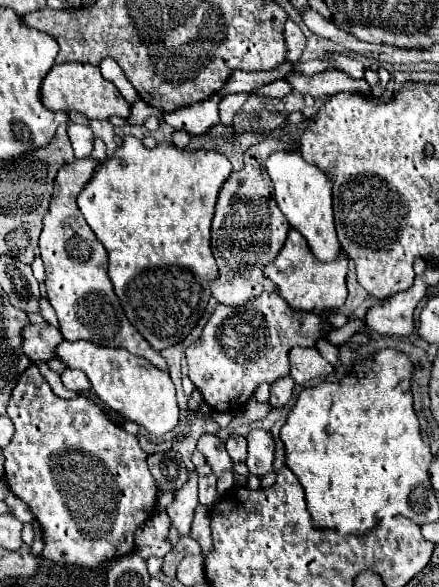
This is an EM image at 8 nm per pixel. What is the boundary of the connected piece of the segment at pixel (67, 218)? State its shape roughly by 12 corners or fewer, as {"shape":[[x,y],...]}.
{"shape":[[99,163],[55,177],[39,237],[65,339],[169,371],[125,317],[77,197]]}

